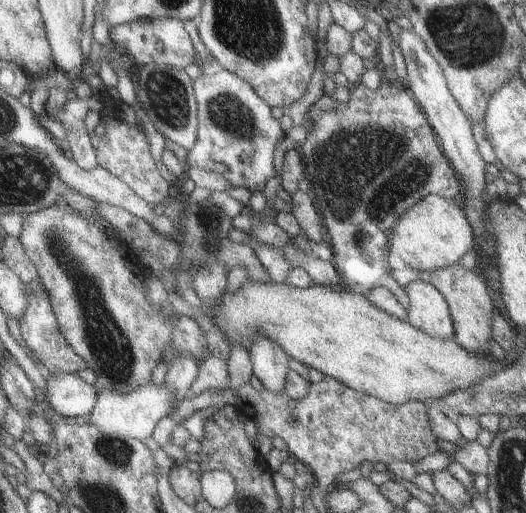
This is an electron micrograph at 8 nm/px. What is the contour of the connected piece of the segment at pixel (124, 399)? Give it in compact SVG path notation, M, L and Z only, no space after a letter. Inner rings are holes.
M149 380L123 394L108 390L101 391L86 417L91 426L97 427L103 433L117 431L144 442L145 438L151 436L155 423L167 415L173 399L165 384L155 387Z

